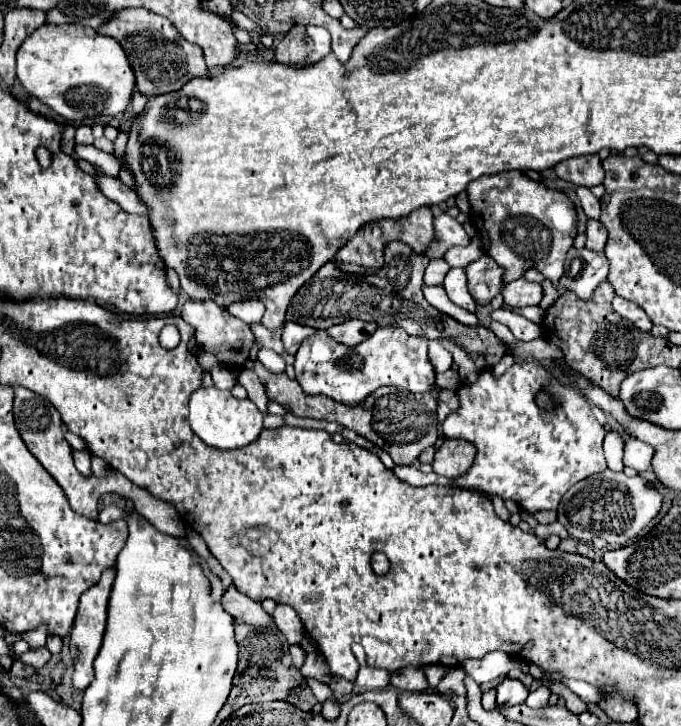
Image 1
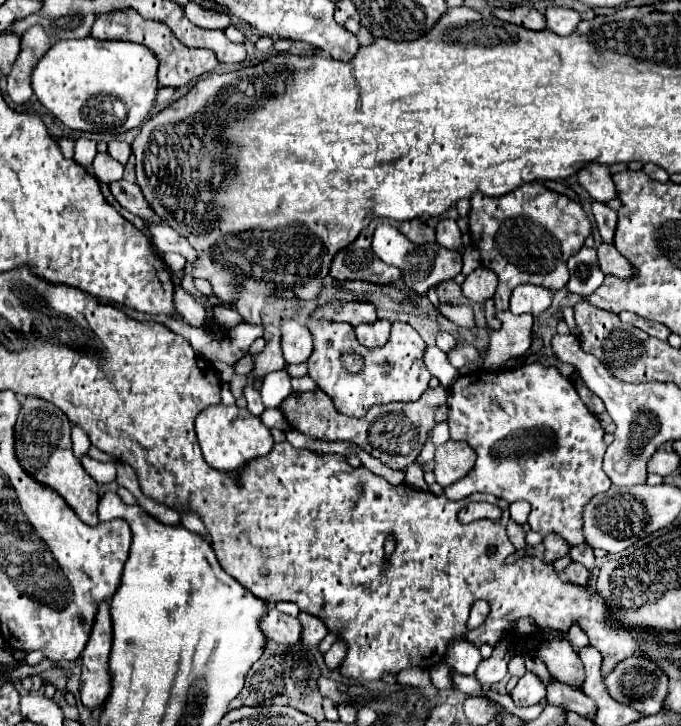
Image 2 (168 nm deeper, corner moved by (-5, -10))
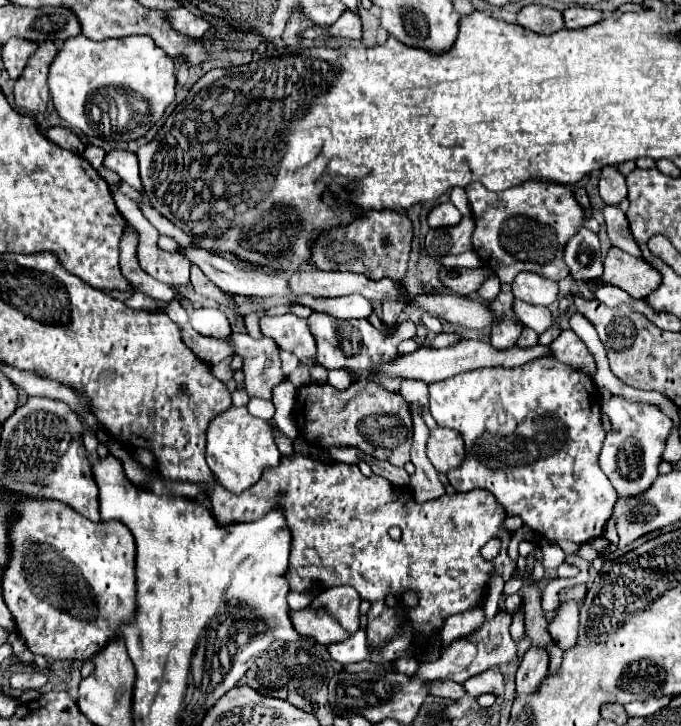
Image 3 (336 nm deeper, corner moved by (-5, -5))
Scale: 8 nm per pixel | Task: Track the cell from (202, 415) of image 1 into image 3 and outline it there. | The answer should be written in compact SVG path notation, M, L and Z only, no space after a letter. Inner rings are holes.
M230 407L216 415L206 431L206 463L214 477L232 493L242 493L254 485L266 467L274 467L280 461L280 451L274 443L270 423L252 417L246 407Z

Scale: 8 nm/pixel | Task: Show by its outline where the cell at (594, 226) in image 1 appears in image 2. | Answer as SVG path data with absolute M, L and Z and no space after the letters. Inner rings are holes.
M600 244L598 246L598 262L604 274L612 274L618 278L634 278L636 270L632 264L628 264L628 260L612 246L612 244Z

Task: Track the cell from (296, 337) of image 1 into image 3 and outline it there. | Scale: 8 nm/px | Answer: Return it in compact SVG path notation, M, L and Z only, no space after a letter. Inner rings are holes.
M286 313L276 317L262 317L260 327L262 333L272 337L280 349L294 353L298 359L316 355L316 341L308 329L308 323L298 315Z

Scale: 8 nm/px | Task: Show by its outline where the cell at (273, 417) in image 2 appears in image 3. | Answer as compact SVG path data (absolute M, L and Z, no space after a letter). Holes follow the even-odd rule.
M250 399L248 411L254 417L262 417L266 421L270 421L274 417L274 405L272 405L272 401L264 401L264 399Z

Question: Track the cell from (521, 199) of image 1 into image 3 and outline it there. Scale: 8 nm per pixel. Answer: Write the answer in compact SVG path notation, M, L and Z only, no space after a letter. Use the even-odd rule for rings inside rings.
M530 179L520 187L512 187L502 193L488 191L486 187L482 187L482 183L470 183L466 187L466 195L470 199L470 211L476 223L472 235L474 253L478 255L482 265L500 279L500 293L488 303L488 309L494 315L490 343L498 351L506 351L516 345L524 327L514 313L514 277L522 271L532 271L552 281L568 277L570 273L564 263L564 247L570 237L576 235L576 231L584 225L586 215L568 187L538 179Z

